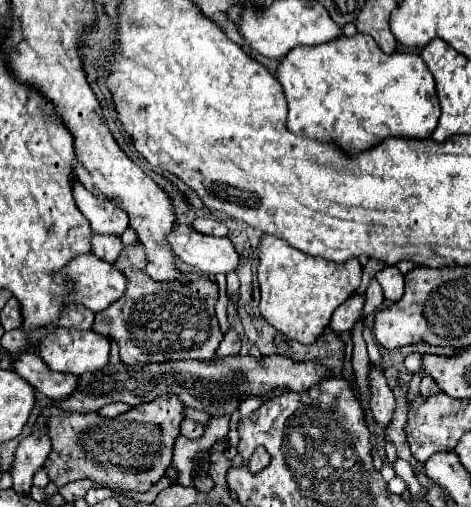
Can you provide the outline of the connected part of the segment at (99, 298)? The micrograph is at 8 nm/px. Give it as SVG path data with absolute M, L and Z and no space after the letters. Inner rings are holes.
M95 255L75 257L59 275L59 281L65 277L75 285L75 293L71 293L67 303L83 305L95 313L107 309L127 289L127 277L115 269L115 265L101 261Z

